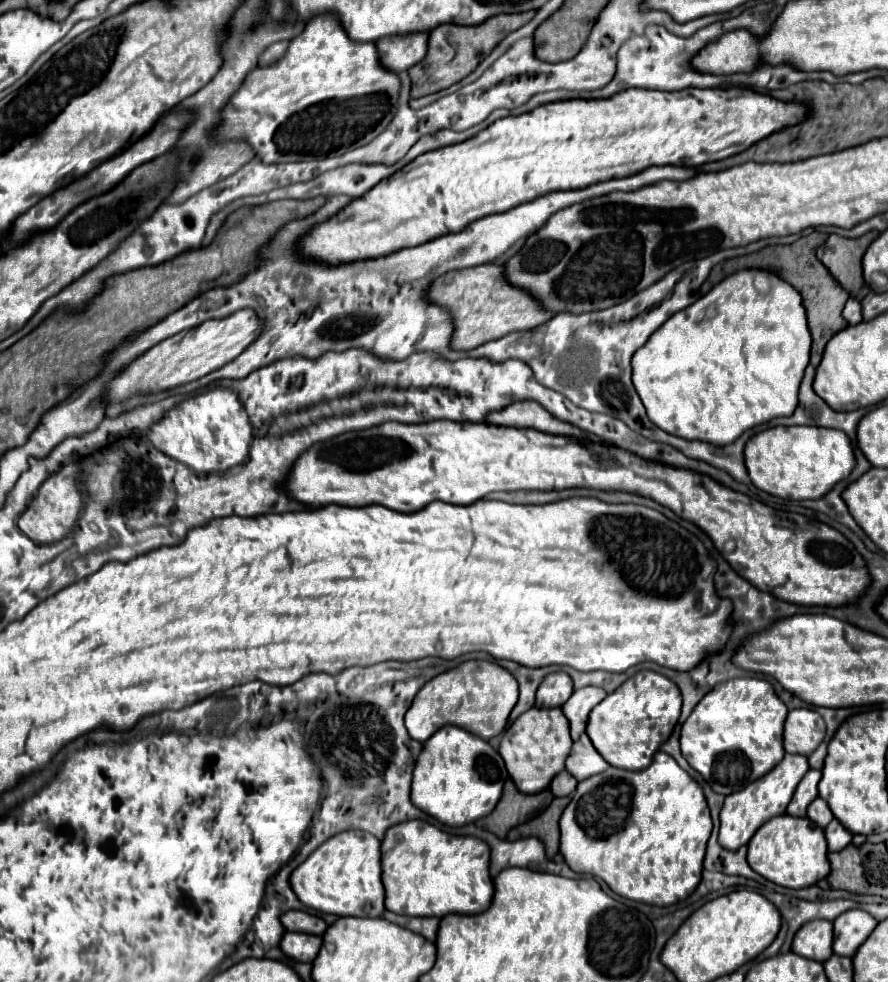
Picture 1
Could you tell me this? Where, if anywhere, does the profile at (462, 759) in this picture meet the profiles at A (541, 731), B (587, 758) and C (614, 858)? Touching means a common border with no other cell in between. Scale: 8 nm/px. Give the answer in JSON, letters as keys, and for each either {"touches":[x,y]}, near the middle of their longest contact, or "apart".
{"A":{"touches":[504,764]},"B":"apart","C":"apart"}

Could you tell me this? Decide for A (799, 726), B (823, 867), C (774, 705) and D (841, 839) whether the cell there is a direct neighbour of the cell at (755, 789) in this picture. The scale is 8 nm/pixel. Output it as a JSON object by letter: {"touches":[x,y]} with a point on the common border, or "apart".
{"A":{"touches":[796,753]},"B":{"touches":[763,824]},"C":{"touches":[756,779]},"D":"apart"}

